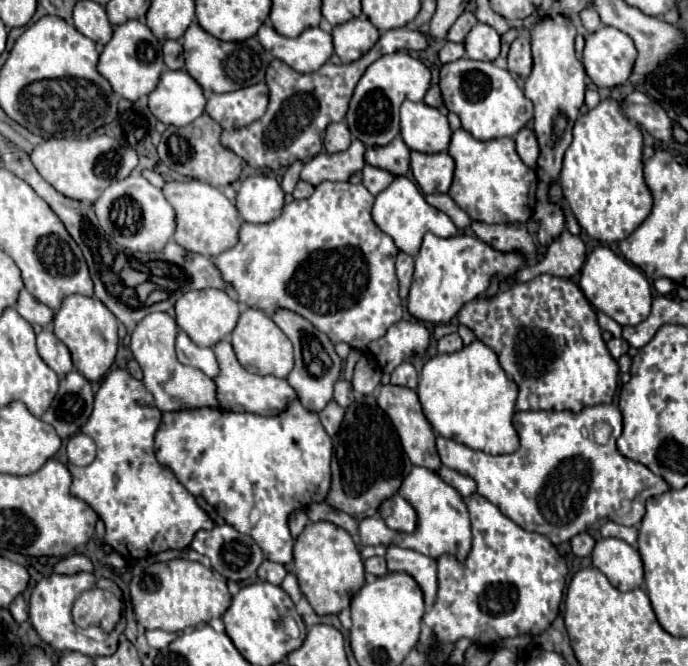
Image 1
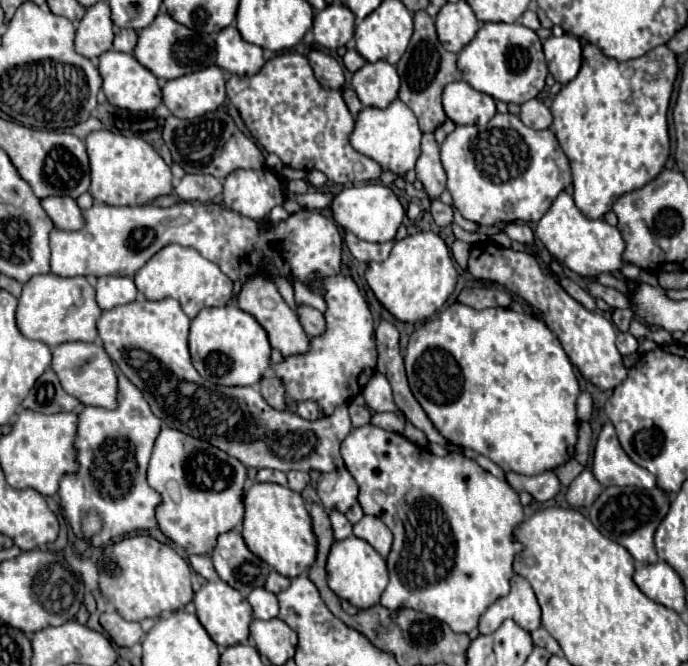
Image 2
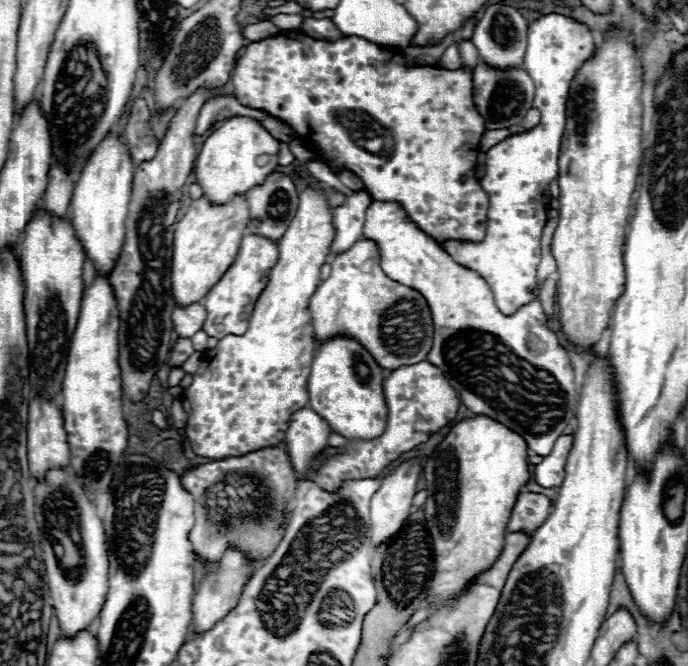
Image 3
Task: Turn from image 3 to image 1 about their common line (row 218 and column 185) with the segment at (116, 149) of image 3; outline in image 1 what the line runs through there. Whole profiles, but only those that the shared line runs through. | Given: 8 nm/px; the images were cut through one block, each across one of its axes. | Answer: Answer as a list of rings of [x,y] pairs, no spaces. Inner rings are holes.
[[[164,70],[152,94],[148,94],[150,112],[166,126],[186,126],[194,122],[206,106],[198,82],[186,70]]]

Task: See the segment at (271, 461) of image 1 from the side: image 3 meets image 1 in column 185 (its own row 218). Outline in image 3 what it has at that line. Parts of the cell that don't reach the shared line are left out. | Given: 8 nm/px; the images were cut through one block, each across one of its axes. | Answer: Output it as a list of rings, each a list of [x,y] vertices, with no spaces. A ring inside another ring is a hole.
[[[282,32],[278,36],[270,36],[264,38],[260,42],[252,42],[248,46],[242,48],[242,52],[236,58],[234,64],[234,72],[230,74],[232,86],[234,86],[234,94],[238,96],[238,100],[250,108],[256,110],[264,110],[270,112],[270,116],[278,116],[278,120],[282,120],[284,124],[290,124],[290,128],[294,128],[294,136],[306,144],[308,148],[320,152],[320,156],[324,158],[324,162],[330,166],[332,172],[342,172],[342,168],[354,172],[358,178],[362,178],[364,186],[368,192],[372,192],[374,200],[382,200],[382,202],[398,202],[406,214],[410,216],[410,220],[424,230],[428,236],[432,236],[436,242],[444,242],[444,240],[482,240],[486,234],[486,214],[488,214],[488,194],[480,188],[478,180],[474,178],[474,166],[476,166],[476,158],[478,158],[478,144],[480,138],[484,134],[484,120],[482,116],[478,116],[478,110],[474,108],[474,100],[472,100],[472,72],[468,68],[460,68],[460,70],[442,70],[442,68],[434,68],[434,66],[414,66],[408,68],[404,64],[404,58],[388,48],[380,48],[374,42],[362,40],[358,36],[348,36],[348,38],[340,38],[336,42],[328,42],[328,40],[316,40],[302,32]]]

